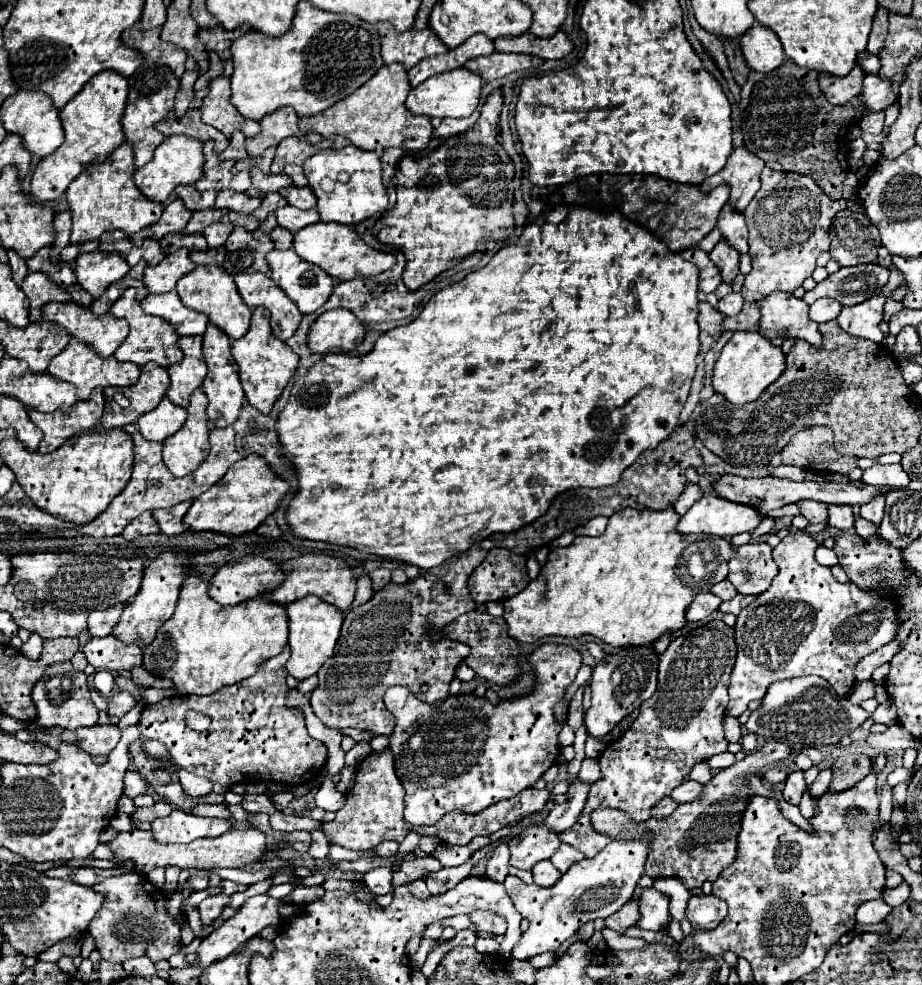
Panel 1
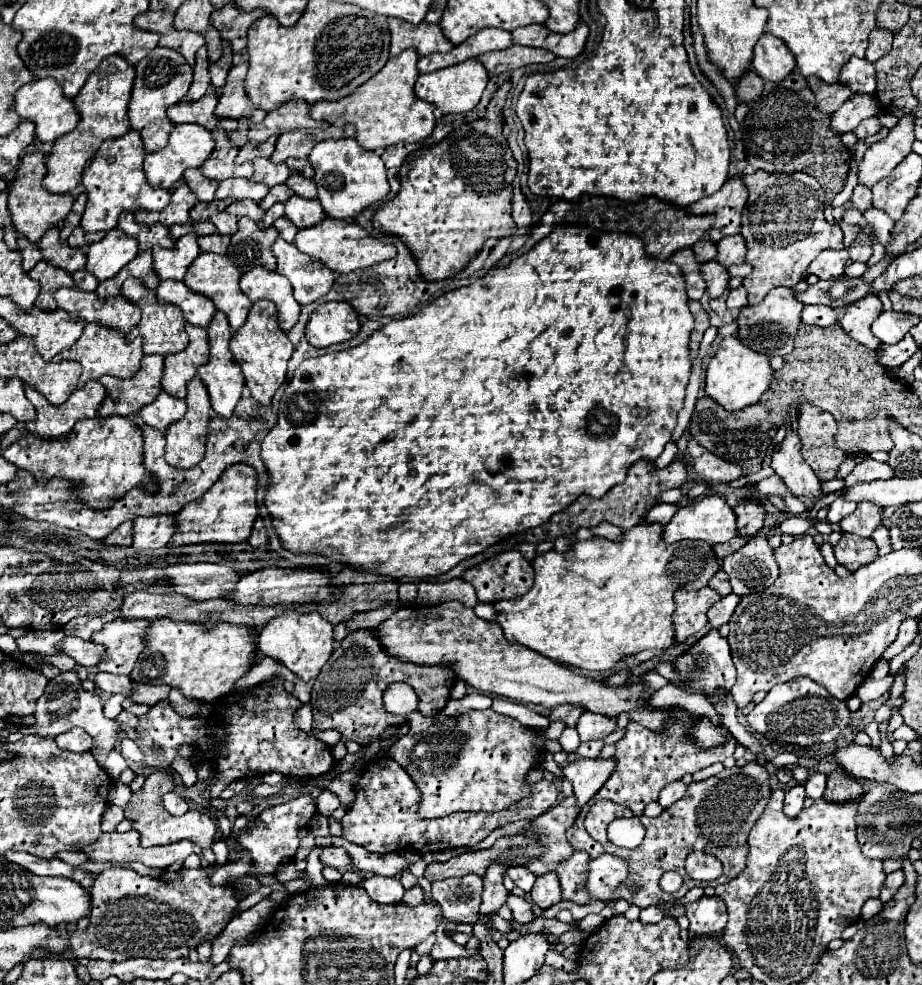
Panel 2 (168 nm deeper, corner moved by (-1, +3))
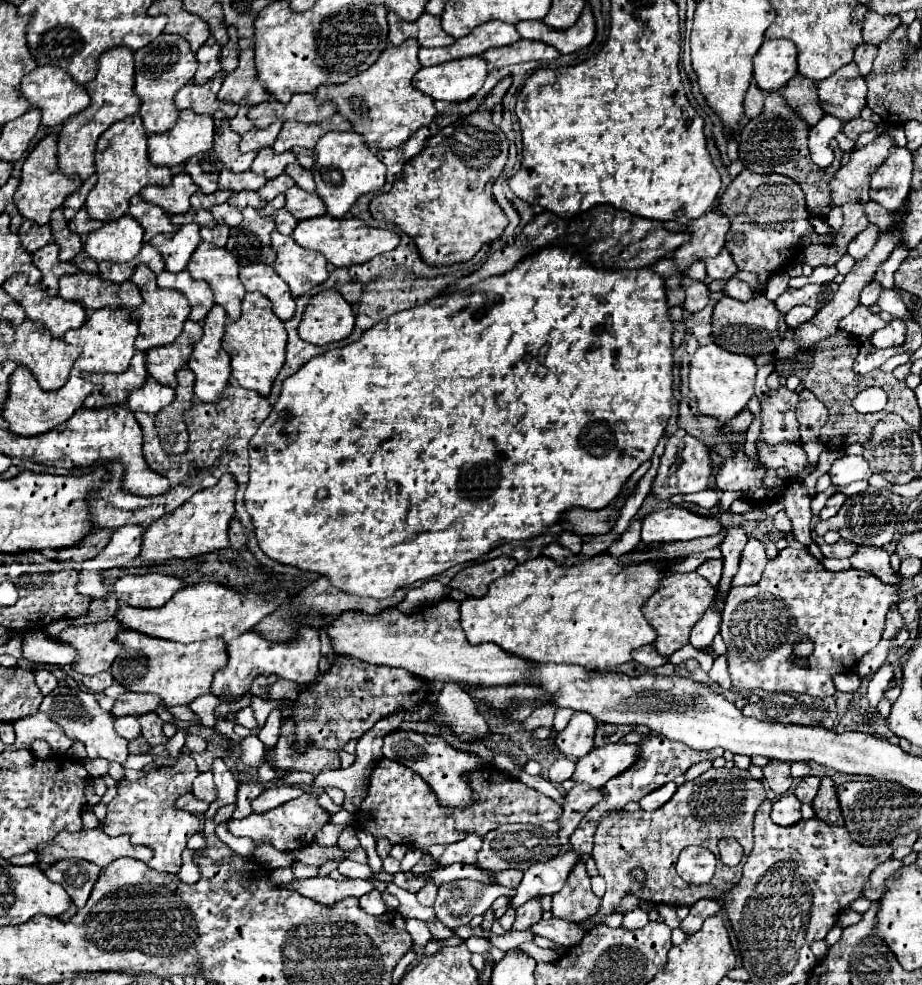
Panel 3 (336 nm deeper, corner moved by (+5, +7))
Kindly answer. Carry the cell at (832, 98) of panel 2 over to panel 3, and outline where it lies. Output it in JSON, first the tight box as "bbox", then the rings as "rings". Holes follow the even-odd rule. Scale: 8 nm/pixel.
{"bbox":[783,77,823,127],"rings":[[[793,77],[793,81],[789,81],[789,85],[783,89],[783,97],[787,105],[799,117],[803,117],[809,127],[813,127],[823,117],[821,107],[817,105],[817,87],[807,77]]]}

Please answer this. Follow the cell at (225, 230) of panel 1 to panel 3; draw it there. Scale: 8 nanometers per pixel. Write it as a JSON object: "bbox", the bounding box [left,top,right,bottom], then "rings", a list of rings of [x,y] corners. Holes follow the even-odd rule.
{"bbox":[211,203,243,227],"rings":[[[229,203],[215,205],[215,207],[211,209],[211,213],[213,213],[213,217],[215,217],[215,221],[217,221],[217,223],[227,223],[227,225],[231,225],[231,227],[239,225],[239,221],[243,219],[241,211],[239,211],[239,209],[235,209],[235,207],[231,207]]]}

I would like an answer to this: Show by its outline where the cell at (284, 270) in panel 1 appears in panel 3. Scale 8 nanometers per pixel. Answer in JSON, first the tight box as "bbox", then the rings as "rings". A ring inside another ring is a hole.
{"bbox":[271,231,329,297],"rings":[[[273,231],[271,241],[277,253],[275,271],[285,279],[295,297],[321,285],[329,277],[327,261],[319,251],[303,249],[293,237],[281,235],[279,231]]]}

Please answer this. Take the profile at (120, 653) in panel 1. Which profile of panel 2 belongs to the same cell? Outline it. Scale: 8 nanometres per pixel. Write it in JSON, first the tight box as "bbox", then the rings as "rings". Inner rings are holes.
{"bbox":[63,637,105,667],"rings":[[[67,637],[63,643],[65,655],[73,657],[83,667],[97,667],[99,661],[105,657],[105,647],[93,641],[83,641],[79,637]]]}

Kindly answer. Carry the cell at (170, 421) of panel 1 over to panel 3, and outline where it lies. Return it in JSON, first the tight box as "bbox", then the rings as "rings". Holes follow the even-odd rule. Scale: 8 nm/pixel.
{"bbox":[127,377,175,415],"rings":[[[147,377],[139,389],[129,393],[127,407],[133,413],[143,411],[143,413],[155,415],[159,409],[167,407],[173,399],[175,399],[175,391],[171,387],[165,387],[165,385],[157,383],[153,377]]]}

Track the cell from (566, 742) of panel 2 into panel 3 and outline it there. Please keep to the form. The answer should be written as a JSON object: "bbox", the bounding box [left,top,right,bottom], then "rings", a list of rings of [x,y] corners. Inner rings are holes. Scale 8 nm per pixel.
{"bbox":[555,709,575,731],"rings":[[[557,709],[557,713],[555,713],[555,731],[561,731],[561,729],[565,729],[565,725],[569,723],[569,719],[571,719],[571,715],[573,715],[575,711],[573,709]]]}

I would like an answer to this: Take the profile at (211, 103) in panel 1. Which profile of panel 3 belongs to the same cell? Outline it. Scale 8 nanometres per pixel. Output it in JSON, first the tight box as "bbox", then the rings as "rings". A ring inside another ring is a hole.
{"bbox":[219,47,271,105],"rings":[[[253,47],[241,51],[239,67],[225,77],[223,87],[219,91],[219,99],[221,101],[235,101],[235,103],[247,99],[247,101],[251,101],[251,105],[271,99],[269,91],[257,79],[255,49]]]}

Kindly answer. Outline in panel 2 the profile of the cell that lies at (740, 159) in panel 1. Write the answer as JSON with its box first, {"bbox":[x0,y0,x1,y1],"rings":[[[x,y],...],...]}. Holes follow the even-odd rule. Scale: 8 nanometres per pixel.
{"bbox":[689,175,749,241],"rings":[[[743,175],[729,177],[719,191],[713,195],[707,195],[699,203],[689,205],[691,213],[703,215],[703,213],[715,213],[717,219],[709,231],[709,237],[719,241],[723,235],[735,235],[741,231],[741,211],[747,203],[749,189],[743,183]]]}

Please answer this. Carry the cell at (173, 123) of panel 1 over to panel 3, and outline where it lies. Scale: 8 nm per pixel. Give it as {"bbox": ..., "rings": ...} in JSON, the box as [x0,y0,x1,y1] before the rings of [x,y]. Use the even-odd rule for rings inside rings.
{"bbox":[175,77,223,115],"rings":[[[213,77],[209,83],[203,83],[203,85],[187,83],[185,87],[179,89],[175,103],[179,109],[193,109],[195,113],[201,113],[201,115],[205,113],[213,115],[221,107],[221,101],[217,99],[221,83],[223,83],[221,77]]]}

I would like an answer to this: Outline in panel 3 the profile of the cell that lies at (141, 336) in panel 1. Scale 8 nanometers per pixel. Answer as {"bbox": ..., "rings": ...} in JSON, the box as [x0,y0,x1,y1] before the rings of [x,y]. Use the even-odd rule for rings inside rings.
{"bbox":[131,263,191,351],"rings":[[[145,263],[137,265],[131,281],[141,289],[141,295],[143,295],[143,303],[135,309],[135,317],[139,321],[139,335],[135,339],[135,347],[139,351],[147,351],[147,349],[153,349],[159,345],[167,345],[169,341],[175,341],[183,329],[185,319],[191,313],[191,305],[189,305],[187,297],[173,289],[161,289],[155,281],[155,273]]]}

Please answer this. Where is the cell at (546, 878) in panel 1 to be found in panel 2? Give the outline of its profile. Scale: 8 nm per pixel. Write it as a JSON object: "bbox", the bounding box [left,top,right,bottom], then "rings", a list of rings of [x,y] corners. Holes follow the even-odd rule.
{"bbox":[531,871,561,909],"rings":[[[547,871],[537,877],[537,881],[531,889],[531,899],[541,909],[553,907],[561,901],[561,887],[559,887],[559,877],[555,871]]]}

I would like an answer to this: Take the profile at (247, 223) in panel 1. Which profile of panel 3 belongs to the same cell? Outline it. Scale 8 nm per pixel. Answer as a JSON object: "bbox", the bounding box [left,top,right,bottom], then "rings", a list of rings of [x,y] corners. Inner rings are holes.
{"bbox":[229,191,267,209],"rings":[[[241,191],[241,193],[235,193],[233,197],[229,197],[229,205],[239,207],[239,209],[243,209],[247,205],[251,205],[255,209],[261,209],[265,203],[267,201],[263,201],[255,191]]]}

